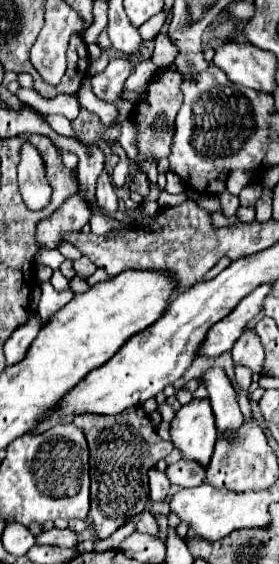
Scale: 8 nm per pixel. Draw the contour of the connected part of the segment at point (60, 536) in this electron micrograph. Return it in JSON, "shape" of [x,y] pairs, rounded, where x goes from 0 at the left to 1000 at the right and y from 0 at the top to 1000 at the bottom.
{"shape":[[[158,938],[143,949],[129,949],[129,966],[272,970],[272,945],[251,938]]]}

